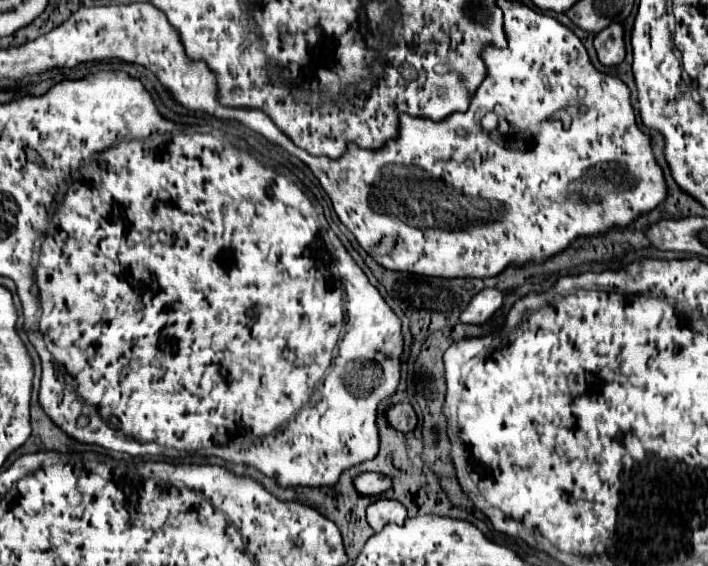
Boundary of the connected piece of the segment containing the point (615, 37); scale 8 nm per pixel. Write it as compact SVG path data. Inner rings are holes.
M613 22L605 30L595 36L595 50L605 66L615 66L625 58L625 40L623 40L623 24Z

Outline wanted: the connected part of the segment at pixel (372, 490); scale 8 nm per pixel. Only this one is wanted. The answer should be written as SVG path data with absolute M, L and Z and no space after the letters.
M363 472L355 478L355 488L365 494L365 496L375 496L375 494L383 494L387 488L391 488L391 478L385 474L377 474L377 472Z

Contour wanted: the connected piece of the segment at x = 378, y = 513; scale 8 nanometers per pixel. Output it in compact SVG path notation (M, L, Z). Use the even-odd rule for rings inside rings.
M377 500L367 508L367 522L375 532L381 532L387 524L403 524L407 510L397 500Z

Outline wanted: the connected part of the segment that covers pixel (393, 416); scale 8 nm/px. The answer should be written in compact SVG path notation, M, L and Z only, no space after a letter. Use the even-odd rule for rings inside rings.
M409 402L391 406L387 410L387 418L389 418L389 424L397 432L403 432L403 434L415 430L415 426L417 426L417 414L415 414L415 410L413 410L413 406Z

